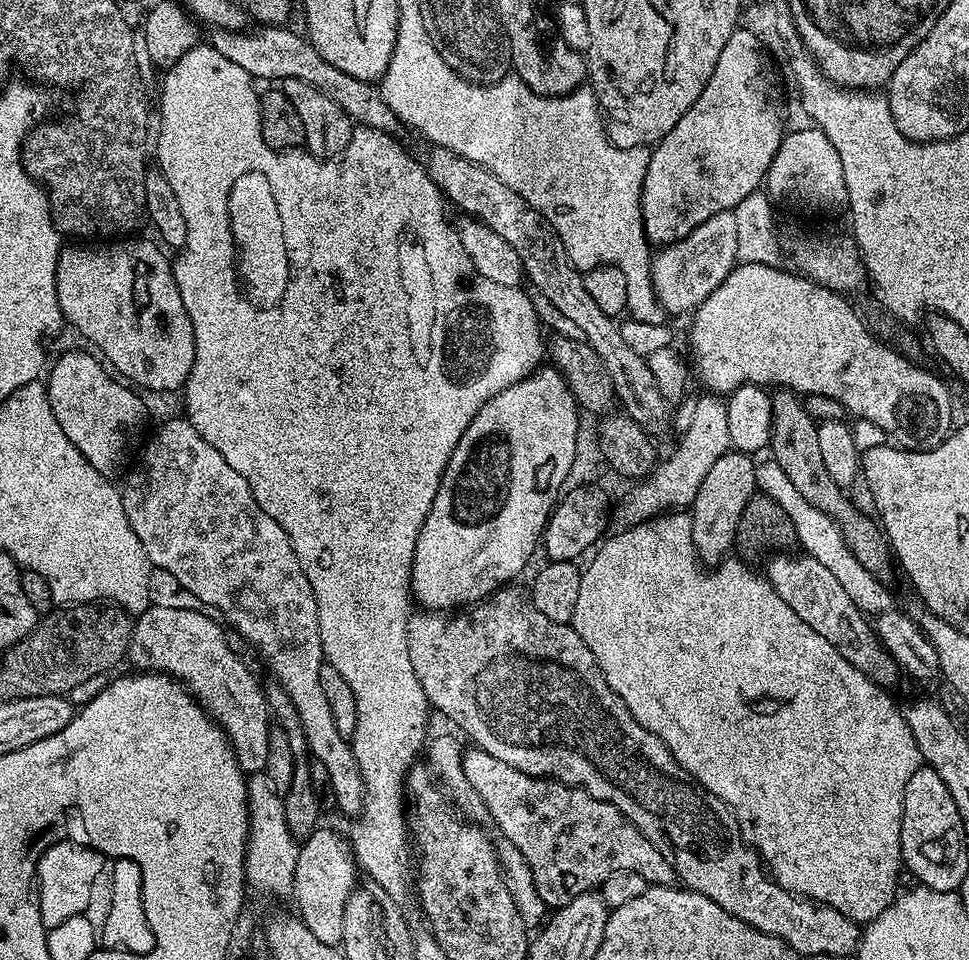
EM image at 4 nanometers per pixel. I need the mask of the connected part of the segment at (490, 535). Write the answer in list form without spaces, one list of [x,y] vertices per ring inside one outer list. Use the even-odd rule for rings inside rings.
[[[540,372],[540,376],[528,380],[528,384],[512,384],[502,390],[494,398],[490,398],[478,410],[476,417],[466,426],[458,446],[454,446],[450,462],[444,471],[442,482],[438,486],[438,494],[430,506],[430,514],[426,514],[426,522],[418,534],[416,553],[412,559],[411,595],[421,609],[424,610],[460,610],[465,606],[475,606],[481,600],[488,599],[498,588],[503,588],[528,564],[528,559],[535,554],[541,543],[544,529],[548,525],[553,507],[561,495],[559,487],[566,479],[568,463],[572,461],[572,436],[576,436],[576,412],[572,412],[572,400],[568,400],[568,392],[564,392],[564,384],[552,376],[552,372]]]

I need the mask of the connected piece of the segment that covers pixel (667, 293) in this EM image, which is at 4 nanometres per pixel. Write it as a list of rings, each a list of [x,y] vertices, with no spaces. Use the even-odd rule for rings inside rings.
[[[719,212],[714,218],[706,218],[684,240],[675,240],[659,249],[652,256],[652,285],[658,302],[665,313],[695,313],[700,303],[720,285],[733,268],[736,267],[738,254],[738,231],[735,214]]]

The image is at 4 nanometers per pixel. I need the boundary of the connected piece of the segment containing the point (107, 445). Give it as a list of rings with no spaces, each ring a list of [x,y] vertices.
[[[91,351],[88,352],[68,352],[65,356],[57,358],[52,373],[50,373],[51,368],[47,373],[48,380],[46,376],[48,401],[54,410],[54,418],[58,418],[58,426],[62,426],[62,434],[66,434],[66,438],[70,438],[70,442],[74,442],[74,446],[78,446],[78,450],[86,458],[86,462],[90,466],[94,466],[94,470],[98,470],[98,474],[109,478],[117,478],[116,476],[120,475],[123,477],[129,471],[130,461],[141,443],[140,435],[144,432],[144,400],[140,397],[143,395],[139,391],[133,390],[127,383],[117,379]]]

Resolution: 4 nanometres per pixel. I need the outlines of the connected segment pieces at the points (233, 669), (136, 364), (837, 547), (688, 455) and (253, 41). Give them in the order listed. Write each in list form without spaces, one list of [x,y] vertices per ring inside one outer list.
[[[148,607],[134,620],[131,659],[144,664],[140,666],[154,666],[155,671],[185,685],[228,735],[240,769],[245,774],[263,772],[268,767],[269,697],[264,697],[255,674],[228,645],[225,629],[220,629],[207,615],[211,616],[204,610]]]
[[[136,238],[100,242],[97,248],[83,248],[80,242],[73,243],[76,244],[73,248],[61,247],[56,263],[60,309],[65,321],[69,325],[72,323],[125,381],[140,390],[172,392],[176,388],[177,391],[183,389],[194,366],[194,330],[190,314],[186,314],[186,306],[182,306],[182,294],[172,273],[173,261],[164,257],[165,249],[156,242],[132,239]]]
[[[768,458],[766,462],[761,461],[756,468],[755,480],[759,491],[778,502],[782,506],[782,510],[786,512],[786,516],[794,522],[797,543],[807,555],[818,560],[825,568],[835,573],[836,579],[842,582],[843,586],[853,597],[859,592],[866,593],[869,591],[877,591],[879,581],[877,577],[865,570],[863,566],[854,558],[852,551],[846,546],[844,536],[841,533],[839,524],[832,520],[824,511],[818,510],[816,506],[811,506],[806,501],[795,485],[791,484],[790,478],[787,477],[782,466],[778,466],[775,460]]]
[[[703,393],[695,401],[694,418],[688,428],[683,429],[681,440],[672,454],[660,465],[641,479],[622,500],[607,523],[607,531],[611,535],[622,533],[643,521],[663,515],[666,511],[680,510],[689,507],[698,494],[706,473],[722,454],[731,449],[732,442],[728,429],[726,405],[721,397],[711,393]]]
[[[262,26],[258,28],[258,32],[228,32],[225,28],[218,28],[211,33],[213,36],[210,37],[210,43],[214,50],[218,50],[218,54],[230,58],[230,62],[237,66],[242,66],[242,70],[249,72],[257,81],[301,80],[322,90],[326,98],[334,98],[334,102],[338,102],[338,106],[342,106],[342,110],[357,125],[391,133],[394,129],[392,127],[397,126],[398,119],[380,95],[379,87],[366,80],[350,78],[350,74],[338,70],[338,66],[330,66],[330,62],[326,62],[326,58],[322,58],[322,54],[314,50],[311,40],[301,33],[300,37],[290,29],[288,26]]]

